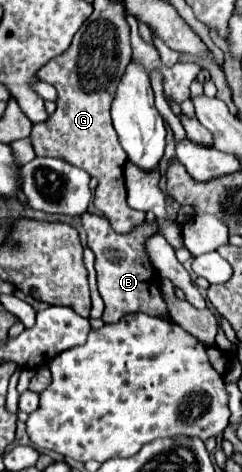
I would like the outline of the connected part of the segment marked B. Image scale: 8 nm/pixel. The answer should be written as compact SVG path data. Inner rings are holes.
M84 214L82 216L84 230L88 234L88 248L96 256L96 278L98 278L98 292L106 304L106 310L102 314L104 324L118 322L126 314L144 312L148 316L166 316L168 308L160 292L160 272L152 266L150 256L146 252L146 240L154 234L158 234L158 218L152 222L144 220L136 228L132 228L126 234L112 232L112 226L108 220L96 214Z

